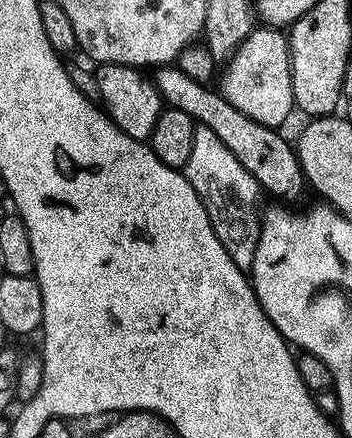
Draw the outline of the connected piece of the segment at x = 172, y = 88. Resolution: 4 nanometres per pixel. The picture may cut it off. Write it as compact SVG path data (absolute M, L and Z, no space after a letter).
M178 65L161 66L154 71L153 81L155 87L159 90L159 95L163 97L164 103L173 109L180 109L190 116L198 125L205 128L211 128L217 137L221 139L221 144L225 144L225 148L229 148L229 152L233 152L233 156L237 156L237 160L241 160L241 168L245 168L245 172L249 172L249 176L253 176L253 180L259 182L260 187L267 193L271 192L275 196L291 196L299 191L304 190L305 181L297 158L296 149L291 142L287 142L274 127L263 125L257 120L253 120L249 116L245 116L245 112L237 112L237 108L233 108L233 104L229 104L223 98L222 93L218 89L211 86L202 86L197 84L195 80L189 80L189 76L185 76L185 72L179 70Z

